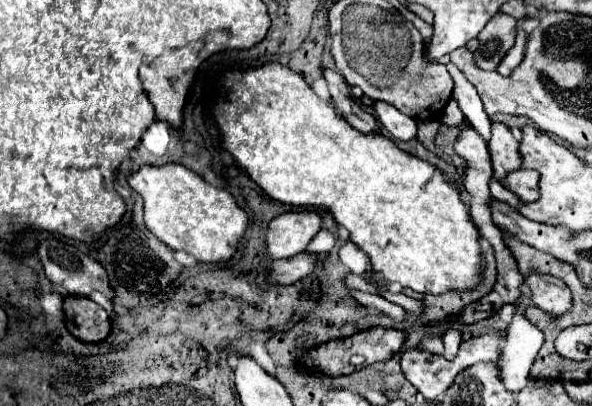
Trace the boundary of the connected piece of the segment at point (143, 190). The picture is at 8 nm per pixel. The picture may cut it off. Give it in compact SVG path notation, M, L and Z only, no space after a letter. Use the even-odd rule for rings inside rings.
M167 163L167 165L143 165L139 171L129 175L129 185L135 193L143 197L143 213L145 213L145 225L147 229L161 239L165 245L171 249L183 249L189 255L193 255L197 261L205 263L217 263L217 261L227 261L233 257L239 239L245 233L247 227L247 213L239 209L231 193L225 189L217 189L211 183L203 181L197 173L191 169L179 165L179 163Z

